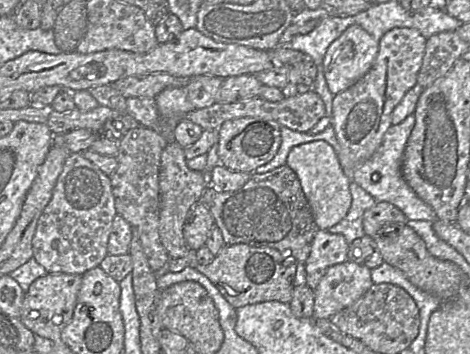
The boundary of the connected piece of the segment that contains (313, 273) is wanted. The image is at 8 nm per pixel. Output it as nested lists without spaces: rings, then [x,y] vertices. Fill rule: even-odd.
[[[318,230],[304,263],[306,285],[314,290],[329,267],[347,261],[348,247],[344,236]]]

